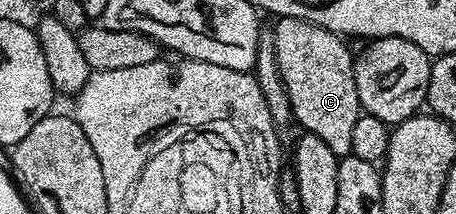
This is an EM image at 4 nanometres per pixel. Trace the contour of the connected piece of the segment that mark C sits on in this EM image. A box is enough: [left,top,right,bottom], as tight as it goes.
[272,16,360,157]

